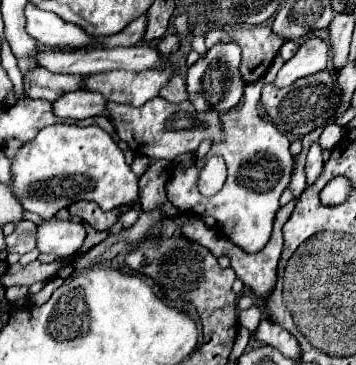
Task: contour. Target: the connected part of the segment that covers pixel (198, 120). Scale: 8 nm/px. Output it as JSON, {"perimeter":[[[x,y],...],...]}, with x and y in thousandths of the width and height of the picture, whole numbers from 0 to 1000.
{"perimeter":[[[452,263],[419,274],[413,285],[379,301],[362,301],[362,290],[351,285],[306,279],[295,318],[312,323],[334,378],[351,384],[379,422],[419,433],[486,438],[514,416],[548,416],[570,384],[615,395],[632,378],[632,362],[621,362],[621,329],[610,307],[553,307],[537,279],[480,285]]]}

